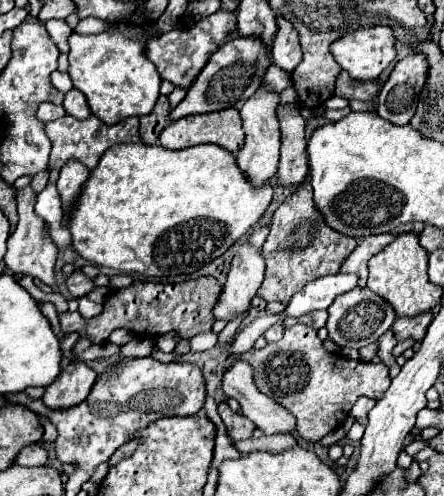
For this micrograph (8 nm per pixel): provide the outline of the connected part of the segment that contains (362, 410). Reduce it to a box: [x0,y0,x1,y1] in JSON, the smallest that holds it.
[352,396,374,420]

